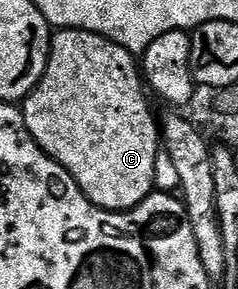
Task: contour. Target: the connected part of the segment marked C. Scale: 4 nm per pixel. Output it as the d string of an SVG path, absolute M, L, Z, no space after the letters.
M57 29L49 43L49 58L43 77L23 102L25 126L38 147L75 179L92 205L123 213L134 209L155 189L155 165L159 152L159 121L145 98L143 73L134 54L98 33L82 29Z

